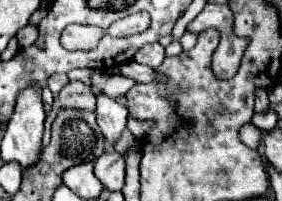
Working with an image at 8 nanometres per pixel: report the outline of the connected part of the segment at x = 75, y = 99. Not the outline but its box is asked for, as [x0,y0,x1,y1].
[42,81,96,147]

